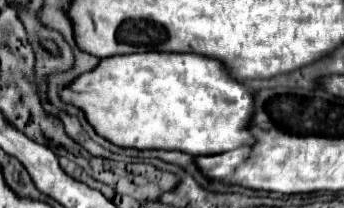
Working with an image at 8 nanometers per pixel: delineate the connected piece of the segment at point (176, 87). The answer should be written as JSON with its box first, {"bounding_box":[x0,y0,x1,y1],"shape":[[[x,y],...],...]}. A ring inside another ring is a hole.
{"bounding_box":[59,52,255,156],"shape":[[[143,52],[101,58],[99,64],[77,76],[59,92],[65,104],[83,110],[85,120],[93,130],[115,146],[137,150],[179,150],[191,156],[219,154],[241,146],[251,146],[255,140],[247,130],[251,120],[253,96],[241,82],[233,80],[219,62],[199,54],[171,54],[171,52]]]}

